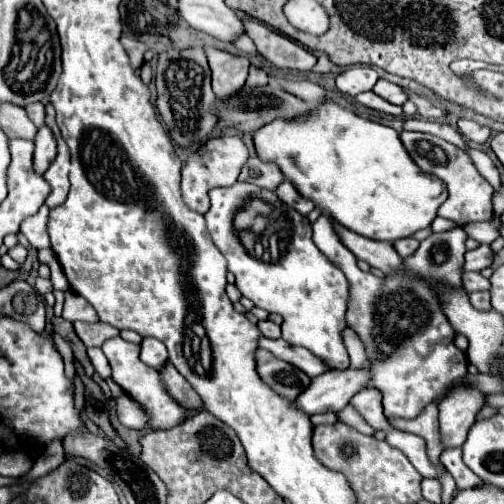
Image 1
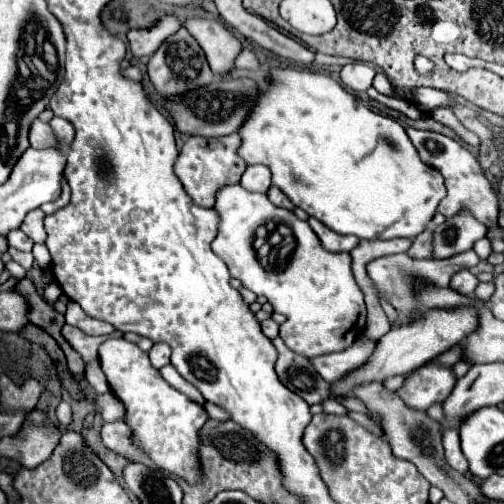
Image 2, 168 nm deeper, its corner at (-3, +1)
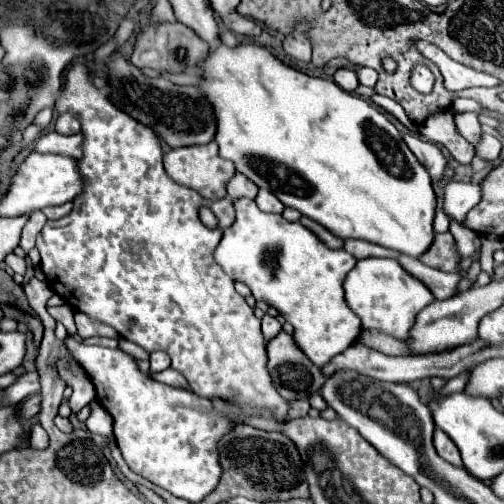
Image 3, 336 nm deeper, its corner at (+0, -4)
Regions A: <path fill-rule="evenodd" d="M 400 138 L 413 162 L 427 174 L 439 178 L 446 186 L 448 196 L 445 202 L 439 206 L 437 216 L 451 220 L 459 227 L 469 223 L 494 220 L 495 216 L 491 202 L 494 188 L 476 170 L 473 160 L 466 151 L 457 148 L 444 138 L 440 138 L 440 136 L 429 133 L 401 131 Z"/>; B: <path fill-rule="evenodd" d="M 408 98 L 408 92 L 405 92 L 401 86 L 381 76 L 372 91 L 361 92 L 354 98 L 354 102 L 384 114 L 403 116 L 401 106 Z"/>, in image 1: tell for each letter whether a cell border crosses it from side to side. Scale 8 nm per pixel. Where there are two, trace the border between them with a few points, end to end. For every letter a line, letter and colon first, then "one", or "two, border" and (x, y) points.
A: one
B: two, border (371, 91), (386, 99), (400, 106)

